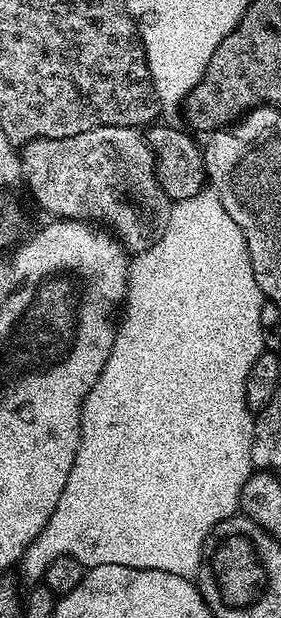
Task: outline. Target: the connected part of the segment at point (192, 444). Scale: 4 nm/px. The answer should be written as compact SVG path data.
M200 194L185 198L172 203L168 225L161 240L135 261L130 265L127 274L127 299L115 329L113 350L105 366L100 370L93 390L89 390L83 403L83 413L79 419L79 449L75 455L73 470L69 470L65 490L61 490L61 498L49 522L25 550L21 561L23 576L31 586L38 585L44 579L46 568L60 556L76 557L87 570L112 564L190 577L201 563L203 544L207 540L207 535L222 520L236 515L239 495L243 492L245 482L253 474L251 447L255 437L255 420L251 409L247 406L247 379L249 370L253 370L253 362L257 362L257 358L265 350L261 338L261 310L265 297L257 286L257 278L253 274L251 255L243 231L239 229L237 222L233 222L233 218L229 218L218 196Z

